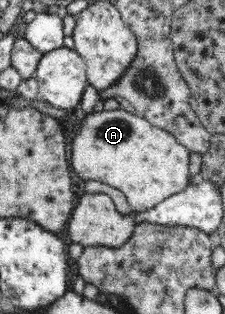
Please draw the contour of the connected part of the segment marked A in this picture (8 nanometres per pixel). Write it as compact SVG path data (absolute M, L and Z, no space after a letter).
M125 109L93 111L86 113L79 124L73 124L72 130L67 131L71 145L70 168L81 181L101 182L121 191L127 197L130 208L139 214L155 208L157 204L183 192L190 180L189 155L190 151L177 143L169 132L153 126L146 118L131 114Z

